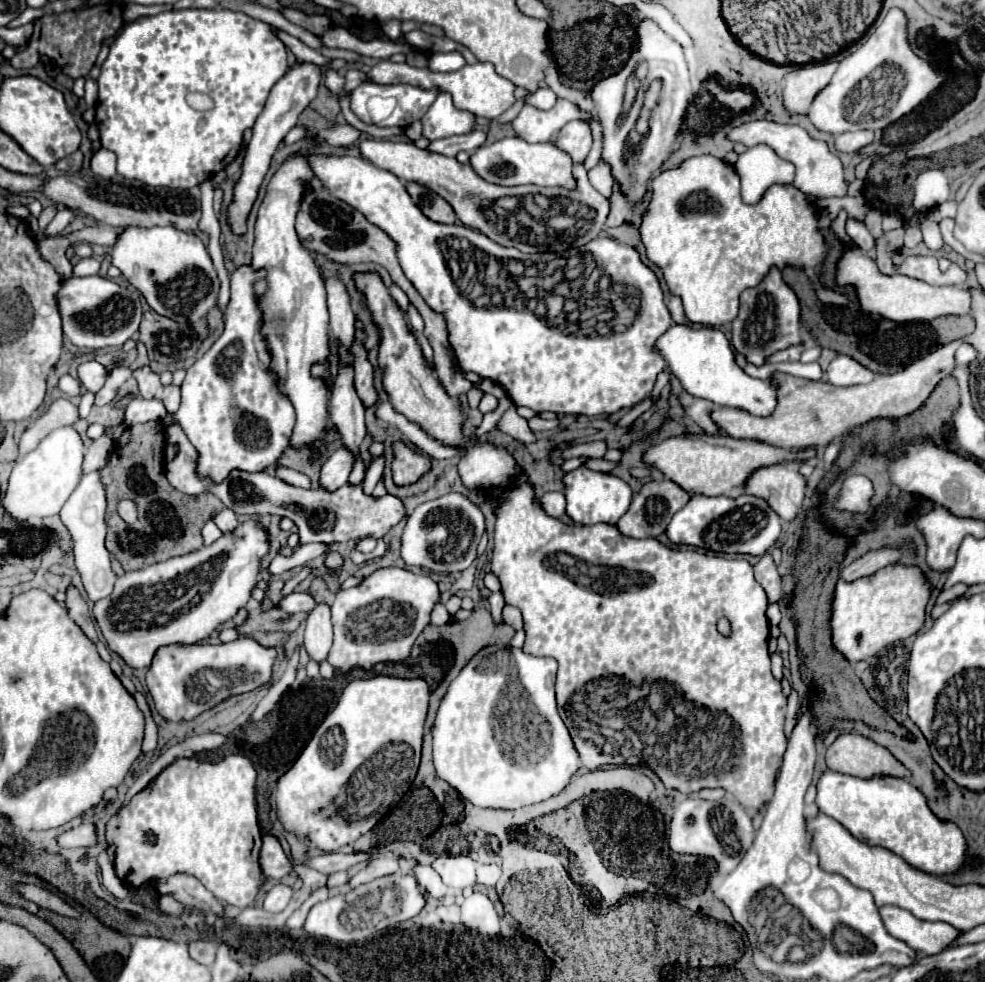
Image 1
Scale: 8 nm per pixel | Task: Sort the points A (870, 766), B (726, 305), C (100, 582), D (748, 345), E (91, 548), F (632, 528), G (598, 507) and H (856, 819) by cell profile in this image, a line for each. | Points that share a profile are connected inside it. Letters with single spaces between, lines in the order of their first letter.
A
B
C E
D
F
G
H

